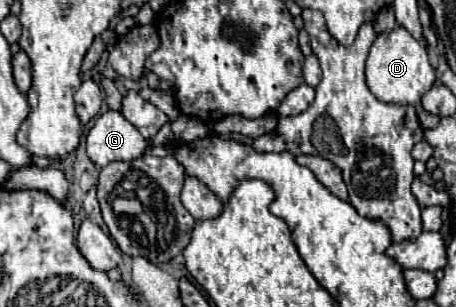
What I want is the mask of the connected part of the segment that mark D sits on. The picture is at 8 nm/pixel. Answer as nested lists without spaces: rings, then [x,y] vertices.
[[[395,27],[389,33],[377,35],[367,57],[365,73],[367,73],[367,87],[383,103],[417,105],[421,97],[435,83],[435,69],[429,63],[425,45],[421,45],[407,29],[401,29],[401,27]]]

